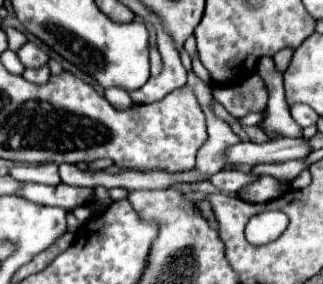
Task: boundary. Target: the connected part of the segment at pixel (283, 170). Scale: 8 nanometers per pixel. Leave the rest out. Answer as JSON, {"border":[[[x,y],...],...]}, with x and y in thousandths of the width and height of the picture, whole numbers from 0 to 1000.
{"border":[[[885,567],[873,581],[793,581],[780,588],[780,616],[842,616],[842,623],[898,623],[910,630],[941,595],[941,567]]]}

